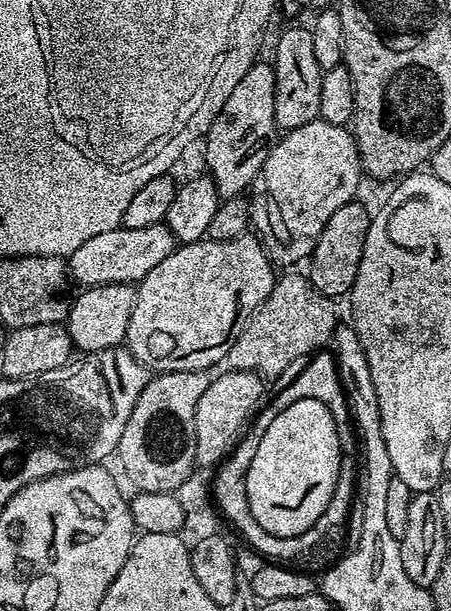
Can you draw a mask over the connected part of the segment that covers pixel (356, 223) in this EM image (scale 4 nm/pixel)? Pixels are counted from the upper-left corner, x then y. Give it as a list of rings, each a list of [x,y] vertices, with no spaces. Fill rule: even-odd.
[[[355,200],[344,204],[344,208],[336,208],[336,213],[324,224],[324,232],[320,232],[314,252],[308,259],[308,277],[310,282],[322,295],[331,300],[349,295],[354,286],[356,272],[360,268],[360,256],[364,252],[364,240],[368,236],[371,216],[361,201]]]

